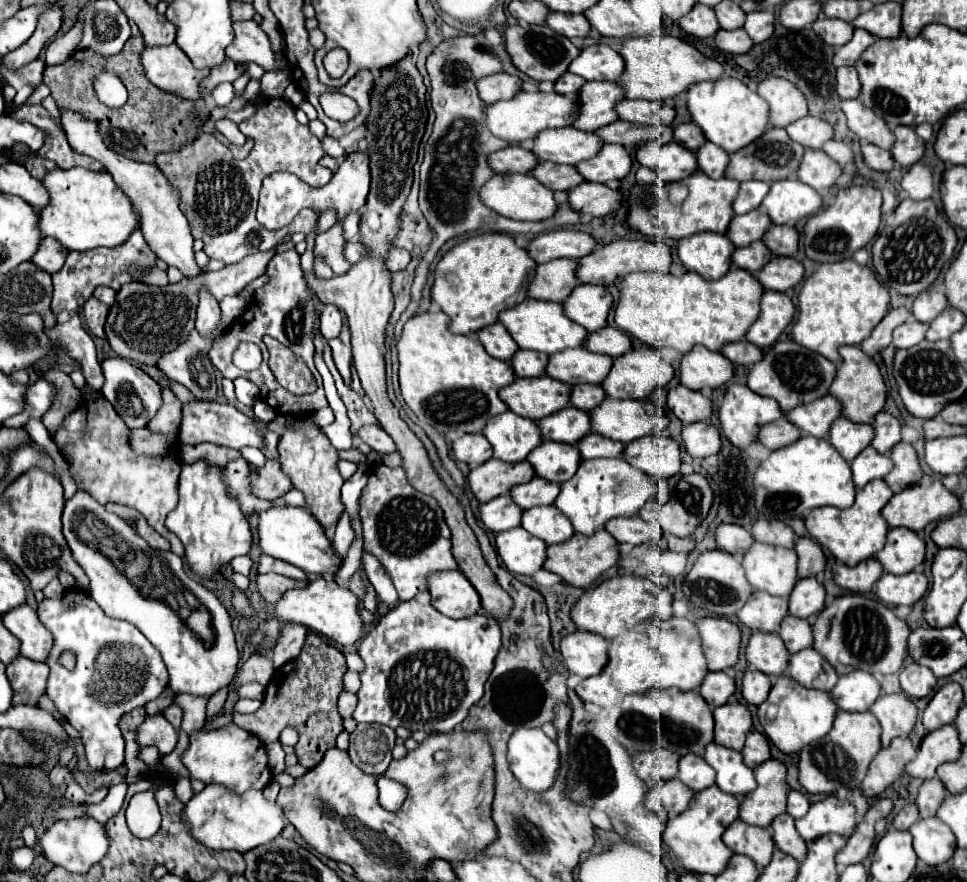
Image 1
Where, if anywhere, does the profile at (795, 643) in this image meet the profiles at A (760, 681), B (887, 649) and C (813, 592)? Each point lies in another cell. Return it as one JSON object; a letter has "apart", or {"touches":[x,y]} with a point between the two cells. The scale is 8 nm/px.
{"A":"apart","B":{"touches":[812,633]},"C":{"touches":[799,617]}}

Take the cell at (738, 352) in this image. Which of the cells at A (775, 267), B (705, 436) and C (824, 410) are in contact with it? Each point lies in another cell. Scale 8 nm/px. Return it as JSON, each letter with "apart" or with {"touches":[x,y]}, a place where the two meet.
{"A":"apart","B":"apart","C":"apart"}

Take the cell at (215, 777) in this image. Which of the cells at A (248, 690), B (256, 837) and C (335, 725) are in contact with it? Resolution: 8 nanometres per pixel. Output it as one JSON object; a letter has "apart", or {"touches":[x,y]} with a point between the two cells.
{"A":"apart","B":{"touches":[234,791]},"C":{"touches":[247,730]}}

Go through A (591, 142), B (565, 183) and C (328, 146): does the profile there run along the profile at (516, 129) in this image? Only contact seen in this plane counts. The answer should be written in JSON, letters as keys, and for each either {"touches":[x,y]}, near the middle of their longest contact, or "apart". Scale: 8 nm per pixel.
{"A":{"touches":[552,128]},"B":"apart","C":"apart"}

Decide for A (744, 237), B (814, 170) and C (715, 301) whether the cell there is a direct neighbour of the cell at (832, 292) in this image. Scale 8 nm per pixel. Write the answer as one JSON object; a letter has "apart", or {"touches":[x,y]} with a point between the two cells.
{"A":"apart","B":"apart","C":"apart"}

